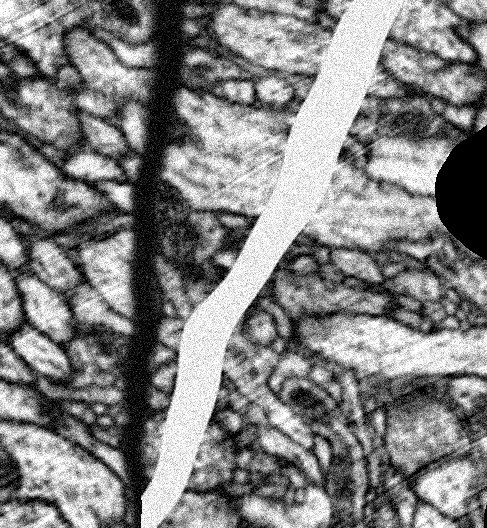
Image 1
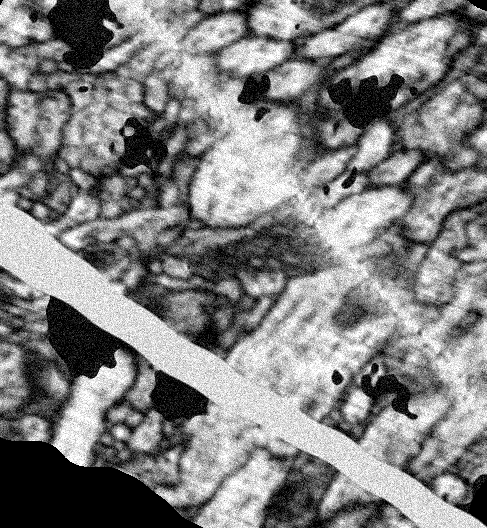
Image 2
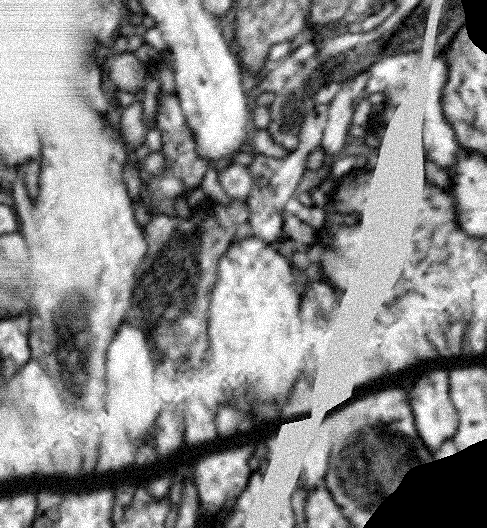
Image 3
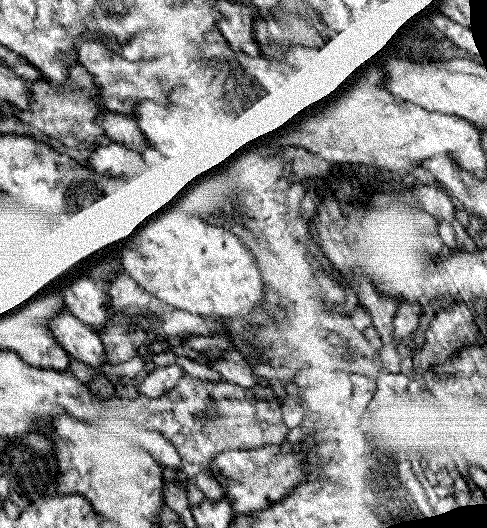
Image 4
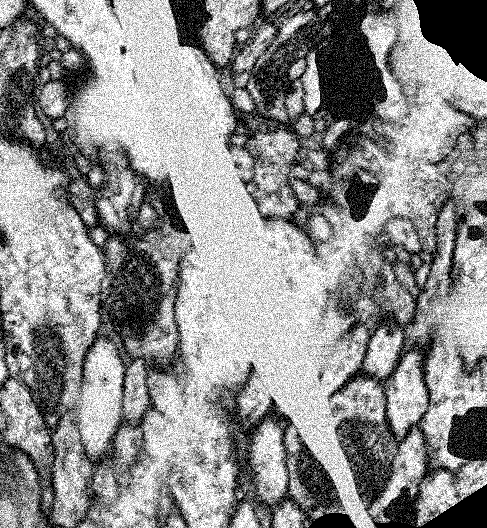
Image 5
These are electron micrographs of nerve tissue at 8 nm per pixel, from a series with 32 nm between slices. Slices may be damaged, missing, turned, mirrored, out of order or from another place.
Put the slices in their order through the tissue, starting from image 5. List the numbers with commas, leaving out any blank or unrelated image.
5, 3, 1, 2, 4

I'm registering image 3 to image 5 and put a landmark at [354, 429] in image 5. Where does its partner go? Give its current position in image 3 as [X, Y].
[378, 439]

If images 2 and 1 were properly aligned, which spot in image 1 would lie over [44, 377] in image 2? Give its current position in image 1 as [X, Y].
[411, 402]

